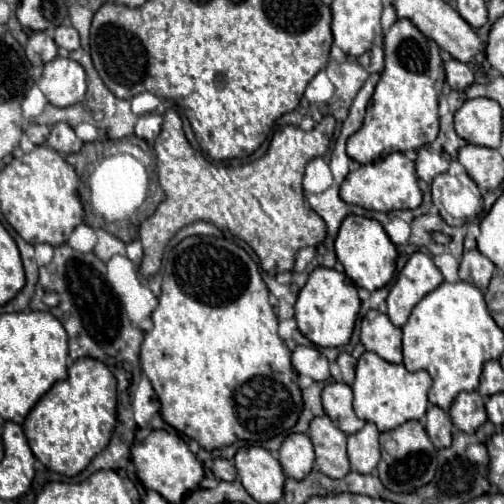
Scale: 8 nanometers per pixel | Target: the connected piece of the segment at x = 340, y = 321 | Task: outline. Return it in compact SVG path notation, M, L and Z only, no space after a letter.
M319 266L309 274L307 284L299 292L295 304L295 318L301 334L309 338L315 346L345 346L351 340L359 310L361 298L357 294L357 286L353 284L353 280L339 270Z

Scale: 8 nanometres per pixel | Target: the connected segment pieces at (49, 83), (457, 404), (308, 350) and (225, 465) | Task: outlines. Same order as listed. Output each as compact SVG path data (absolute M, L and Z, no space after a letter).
M57 56L43 68L43 76L37 80L39 90L45 98L57 106L73 106L85 98L87 78L85 70L71 58Z
M461 392L453 402L449 416L453 424L467 434L473 434L481 424L487 422L485 402L477 392Z
M297 346L291 356L291 362L299 374L309 376L317 382L323 382L331 376L329 360L315 346Z
M223 458L215 460L215 464L213 464L213 474L215 474L215 478L225 480L225 482L233 482L233 480L237 478L235 466L233 466L229 460L223 460Z

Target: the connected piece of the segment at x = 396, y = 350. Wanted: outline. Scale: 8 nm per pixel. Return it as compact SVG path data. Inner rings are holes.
M369 310L361 320L361 344L391 364L401 364L401 328L393 326L387 314Z

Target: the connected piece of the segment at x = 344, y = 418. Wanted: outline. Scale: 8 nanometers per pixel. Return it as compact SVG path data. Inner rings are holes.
M343 382L327 384L323 388L321 400L323 400L323 408L325 408L327 416L345 434L353 434L353 432L361 430L361 426L365 426L365 422L359 420L353 410L353 392L347 384L343 384Z

